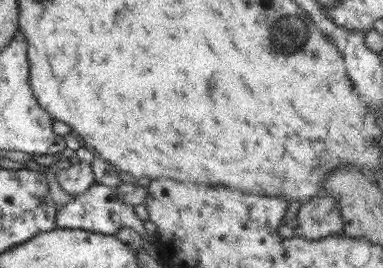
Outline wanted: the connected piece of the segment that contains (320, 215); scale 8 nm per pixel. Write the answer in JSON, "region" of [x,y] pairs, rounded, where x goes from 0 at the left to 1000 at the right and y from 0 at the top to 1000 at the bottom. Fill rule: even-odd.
{"region":[[[856,728],[817,731],[789,754],[775,825],[775,877],[799,896],[836,896],[896,869],[896,821],[885,776]]]}

